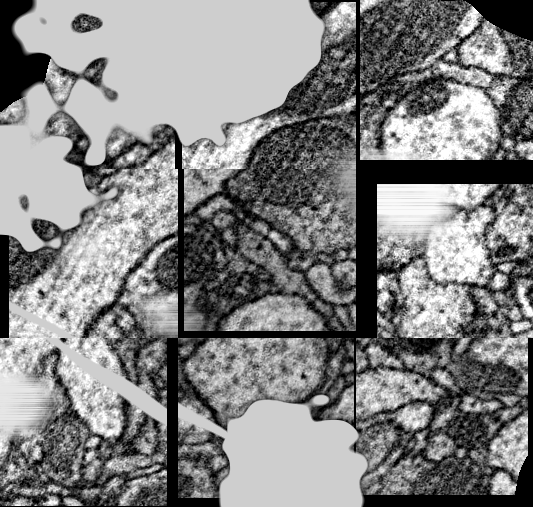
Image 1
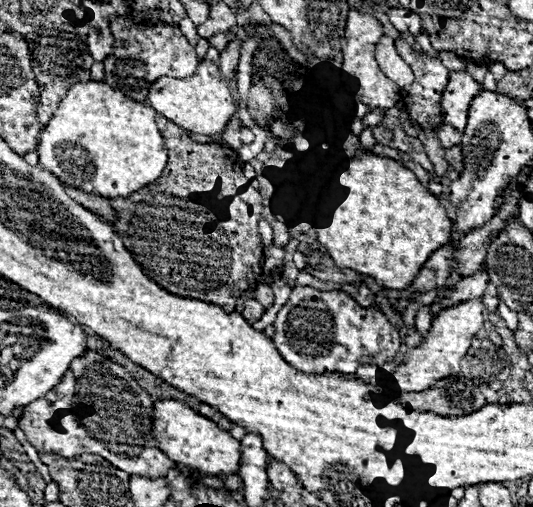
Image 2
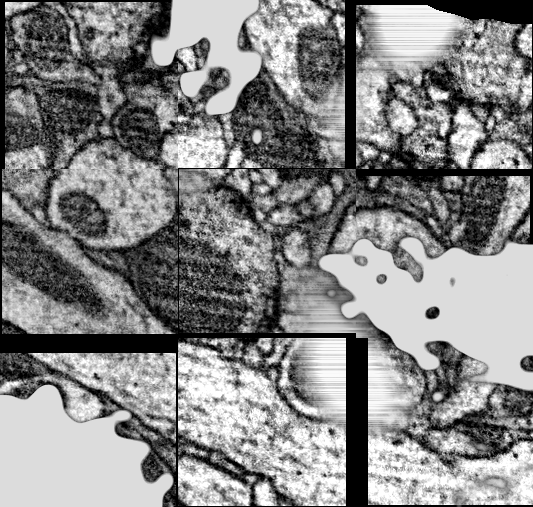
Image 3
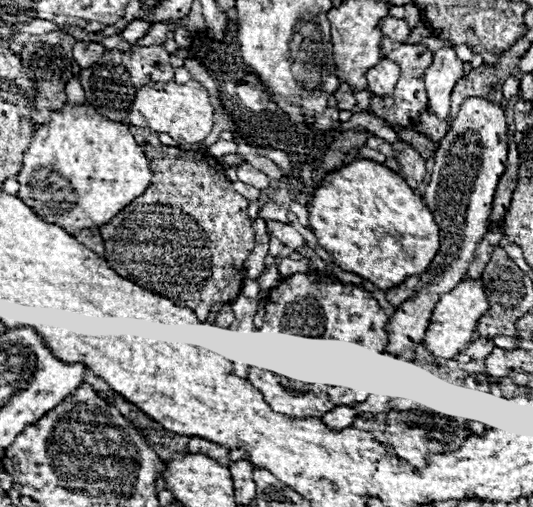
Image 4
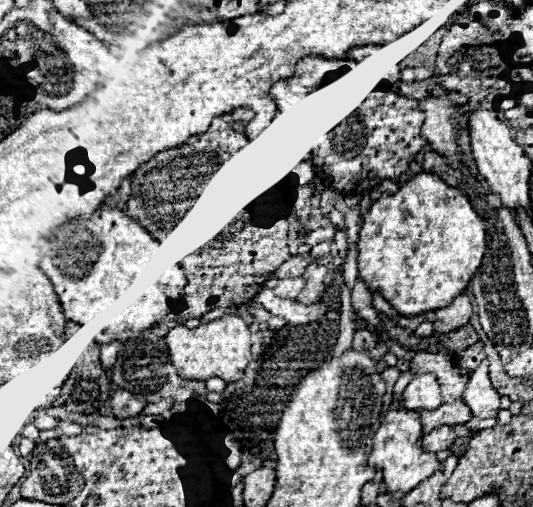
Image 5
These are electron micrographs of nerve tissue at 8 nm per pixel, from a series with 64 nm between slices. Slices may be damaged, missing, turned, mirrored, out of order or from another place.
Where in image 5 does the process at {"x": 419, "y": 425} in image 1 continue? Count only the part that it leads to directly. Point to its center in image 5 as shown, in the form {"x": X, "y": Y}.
{"x": 423, "y": 392}

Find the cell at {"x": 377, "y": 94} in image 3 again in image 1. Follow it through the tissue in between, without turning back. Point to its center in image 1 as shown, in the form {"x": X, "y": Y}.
{"x": 386, "y": 390}

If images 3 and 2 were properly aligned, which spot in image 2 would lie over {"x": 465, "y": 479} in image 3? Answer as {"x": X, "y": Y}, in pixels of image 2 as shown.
{"x": 436, "y": 440}

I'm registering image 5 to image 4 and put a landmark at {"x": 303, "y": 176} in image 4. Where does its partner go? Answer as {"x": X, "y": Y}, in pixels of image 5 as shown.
{"x": 345, "y": 291}

